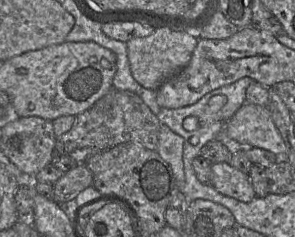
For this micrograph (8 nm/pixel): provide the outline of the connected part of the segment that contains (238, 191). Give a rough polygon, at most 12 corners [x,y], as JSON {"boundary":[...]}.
{"boundary":[[212,164],[212,186],[242,202],[256,197],[249,174]]}

